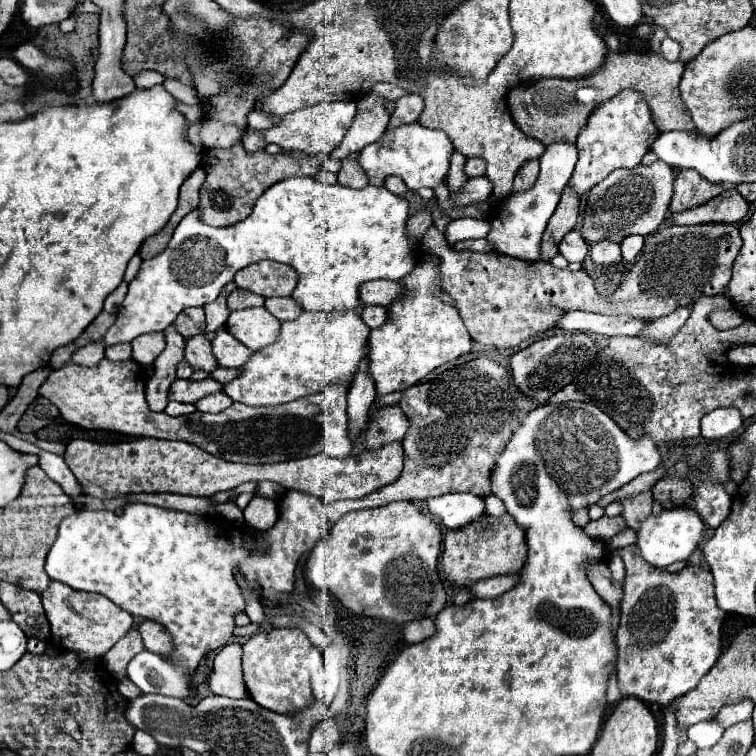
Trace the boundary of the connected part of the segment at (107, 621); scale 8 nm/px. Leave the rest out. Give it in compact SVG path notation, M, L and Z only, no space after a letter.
M50 582L48 590L42 592L42 606L50 622L52 646L66 652L76 652L80 660L104 658L104 654L132 628L134 618L120 606L112 604L102 594L72 590L62 582Z

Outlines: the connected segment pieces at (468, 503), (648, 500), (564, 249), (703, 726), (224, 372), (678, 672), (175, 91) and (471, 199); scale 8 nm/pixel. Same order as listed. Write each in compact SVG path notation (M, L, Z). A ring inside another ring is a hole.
M444 494L424 502L426 510L446 530L460 530L484 514L484 500L474 494Z
M650 490L642 492L634 498L620 499L620 502L624 504L621 515L626 518L626 522L632 530L638 530L640 524L652 514L652 494L650 494Z
M570 230L564 238L562 238L562 244L558 244L558 250L560 254L568 260L568 262L582 262L584 256L588 254L588 248L584 244L584 238L580 236L580 232L576 230Z
M706 720L698 722L688 728L688 738L698 746L698 748L708 748L710 744L716 744L722 736L724 728L718 720Z
M218 366L218 368L214 368L214 370L210 372L210 376L212 376L214 380L222 382L222 384L226 384L228 380L232 380L236 374L238 374L238 370L228 370L228 368L222 368L222 366Z
M636 544L620 550L626 566L624 576L624 600L620 606L620 626L616 632L618 644L618 686L622 696L634 696L642 702L670 704L674 698L690 692L704 674L716 664L720 656L720 626L724 620L724 610L718 608L714 598L714 580L708 570L700 566L686 566L684 570L670 574L666 570L654 568L642 560Z
M168 78L163 82L166 91L170 92L178 102L195 105L198 103L197 93L193 87L183 84L176 78Z
M488 176L482 178L470 178L460 194L452 194L452 200L456 206L474 206L484 202L490 194L492 194L492 182L488 180Z

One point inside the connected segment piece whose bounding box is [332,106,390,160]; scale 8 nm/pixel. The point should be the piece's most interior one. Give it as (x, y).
(367, 127)

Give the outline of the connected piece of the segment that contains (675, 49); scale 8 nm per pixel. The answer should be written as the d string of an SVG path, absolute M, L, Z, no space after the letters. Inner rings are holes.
M664 38L660 44L660 52L668 60L680 60L680 44L672 38Z

